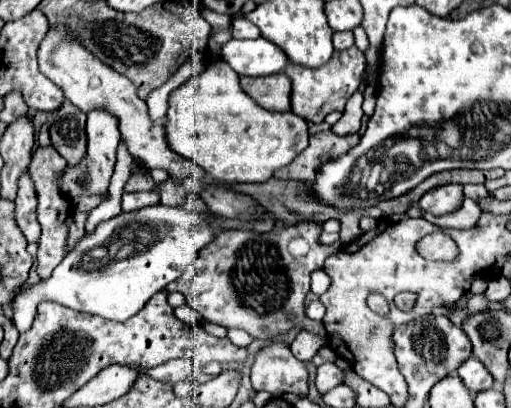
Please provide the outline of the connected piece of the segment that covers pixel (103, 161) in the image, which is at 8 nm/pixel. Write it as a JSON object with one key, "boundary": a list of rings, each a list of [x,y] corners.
{"boundary":[[[101,109],[91,111],[87,115],[87,153],[77,165],[65,167],[65,173],[61,173],[61,177],[57,177],[57,185],[61,185],[61,191],[67,197],[105,195],[109,189],[109,179],[113,175],[115,153],[117,153],[119,141],[121,141],[121,135],[117,129],[117,119]]]}

